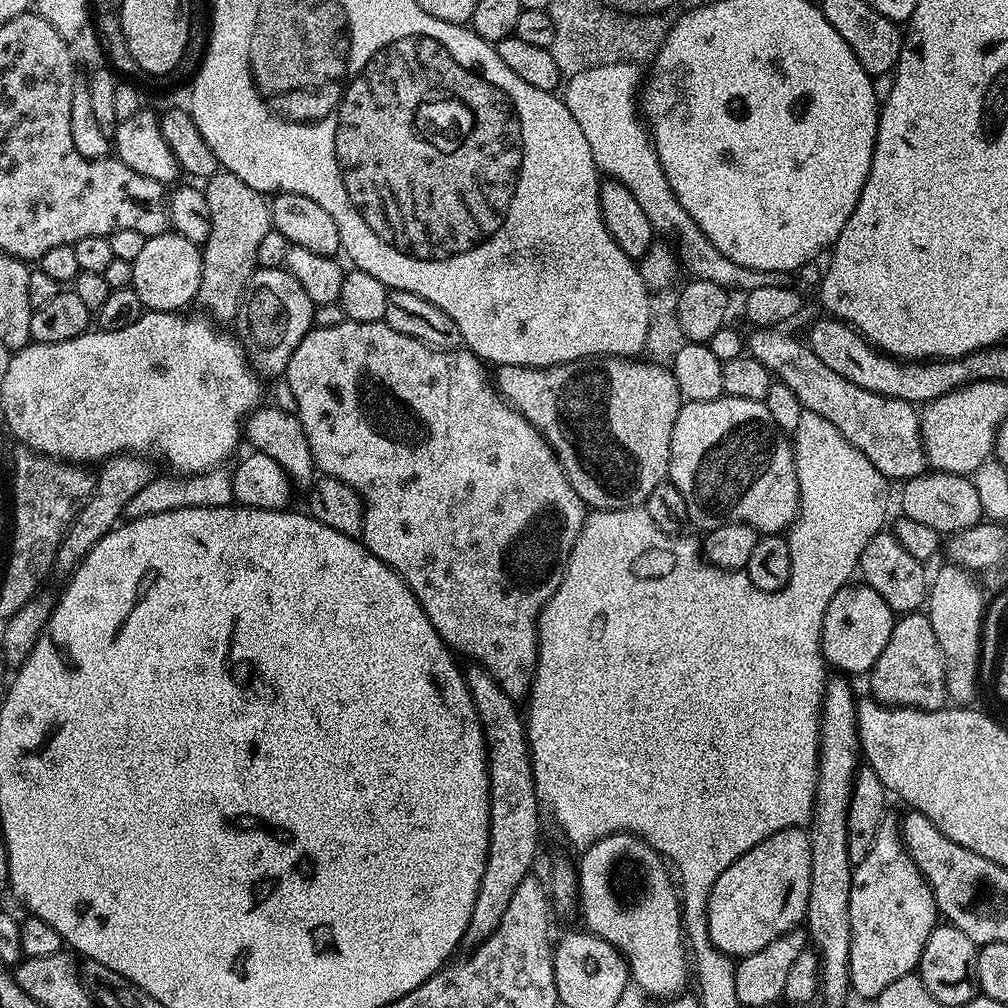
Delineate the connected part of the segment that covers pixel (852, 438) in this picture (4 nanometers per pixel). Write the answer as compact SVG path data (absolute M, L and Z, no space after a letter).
M758 326L750 331L746 338L749 355L758 358L781 383L788 385L797 394L805 411L816 413L834 425L883 476L903 482L927 471L925 450L921 446L919 413L915 405L907 400L874 394L855 385L822 362L805 341L799 341L784 330Z

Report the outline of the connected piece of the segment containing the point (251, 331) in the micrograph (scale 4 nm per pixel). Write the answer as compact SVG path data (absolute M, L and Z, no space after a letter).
M257 267L253 272L236 311L234 335L249 364L261 377L276 378L287 369L298 342L302 342L302 338L314 327L313 311L310 294L302 290L298 278L291 276L284 267Z

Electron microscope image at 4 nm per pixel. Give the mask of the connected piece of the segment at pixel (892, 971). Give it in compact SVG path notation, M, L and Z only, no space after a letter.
M885 818L878 830L878 838L874 838L874 846L870 846L870 854L866 854L866 858L862 858L862 862L852 869L851 991L872 1002L882 994L882 990L886 990L886 986L890 986L890 982L913 975L920 967L926 938L930 938L937 923L938 909L934 894L914 858L910 858L897 821Z

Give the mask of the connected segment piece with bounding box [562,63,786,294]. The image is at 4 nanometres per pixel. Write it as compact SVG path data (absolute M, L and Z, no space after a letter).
M624 63L584 70L567 77L563 85L564 105L568 107L570 114L574 114L574 122L578 122L582 134L586 134L586 142L590 142L590 154L594 154L597 169L605 177L622 182L626 190L634 194L657 233L665 232L676 239L674 251L683 271L685 268L689 272L689 277L718 282L718 286L729 290L737 288L740 294L758 290L758 286L784 284L786 276L783 272L754 270L726 258L726 254L722 254L722 250L718 250L714 242L710 242L710 238L702 234L698 222L694 222L694 218L686 214L682 202L678 202L674 190L670 190L666 170L662 170L662 162L651 135L641 130L640 124L636 124L638 113L632 112L632 87L635 85L636 68L628 68Z

